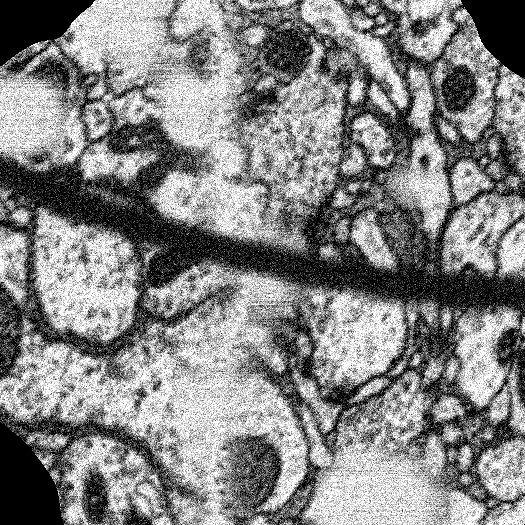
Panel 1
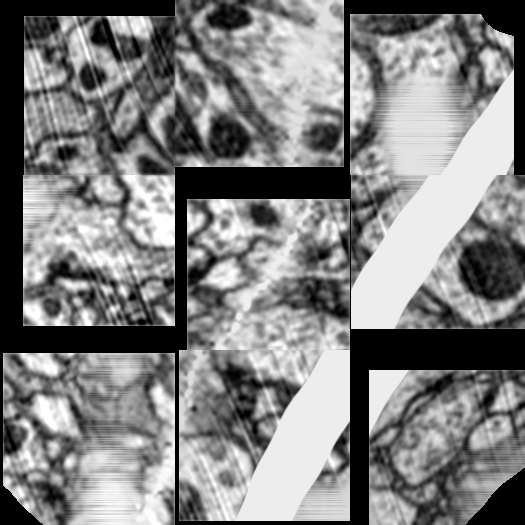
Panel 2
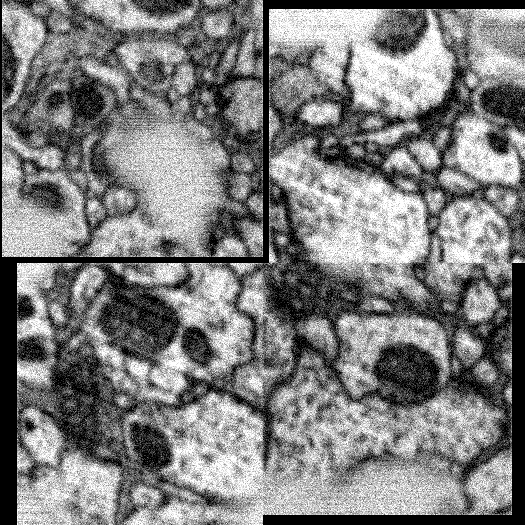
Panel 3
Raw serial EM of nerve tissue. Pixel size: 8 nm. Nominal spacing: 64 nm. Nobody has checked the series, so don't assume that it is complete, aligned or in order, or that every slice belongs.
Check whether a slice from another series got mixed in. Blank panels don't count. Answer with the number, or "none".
none

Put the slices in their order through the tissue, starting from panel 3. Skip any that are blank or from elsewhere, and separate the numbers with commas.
3, 2, 1

